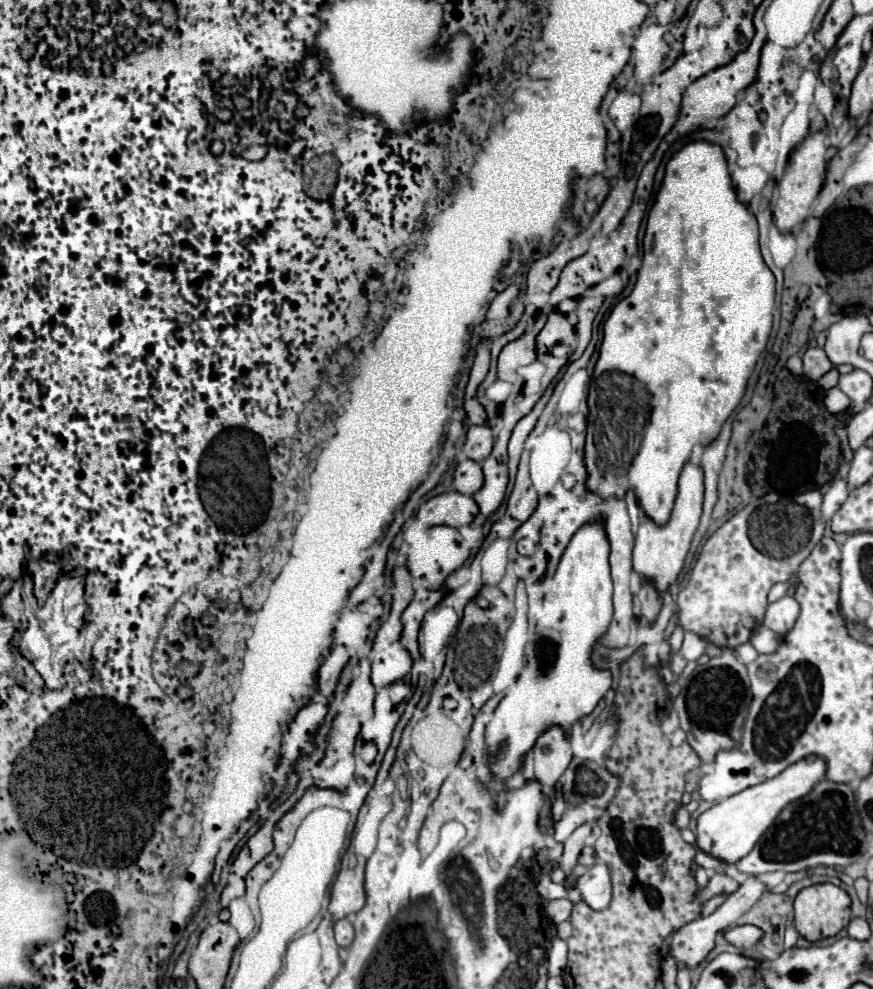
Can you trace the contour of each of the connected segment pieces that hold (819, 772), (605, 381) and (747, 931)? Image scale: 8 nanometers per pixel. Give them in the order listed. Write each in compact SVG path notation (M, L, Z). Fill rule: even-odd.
M807 756L791 764L791 768L785 768L779 776L725 798L697 818L697 846L725 860L727 864L735 864L737 860L741 860L741 856L747 856L753 850L757 840L767 832L767 828L775 822L783 808L807 796L825 778L825 774L825 760L819 756Z
M691 142L683 146L669 162L667 162L667 172L663 178L663 186L657 194L657 200L649 212L647 220L647 232L643 240L643 264L639 268L639 278L633 288L633 292L623 298L613 312L609 314L605 326L603 326L603 342L599 350L599 360L593 370L593 380L591 380L591 390L587 398L589 406L589 416L587 416L587 440L585 440L585 468L587 468L587 490L595 494L601 500L611 500L611 498L621 498L629 490L637 496L639 506L643 508L643 514L653 520L657 526L667 524L671 508L675 504L677 496L677 480L683 470L683 466L691 458L691 450L695 444L707 446L713 440L717 440L721 426L725 420L733 414L733 410L739 406L747 380L753 374L753 368L757 364L757 358L767 346L769 334L771 334L771 322L773 322L773 308L775 308L775 278L771 270L765 266L761 252L759 252L759 242L757 242L757 220L749 212L747 206L739 204L737 194L731 186L731 176L727 170L727 160L721 152L719 146L707 144L707 142Z
M737 926L737 928L727 930L723 936L725 936L727 942L735 944L737 948L747 950L749 946L757 944L757 940L763 936L763 932L759 928L755 928L755 926Z

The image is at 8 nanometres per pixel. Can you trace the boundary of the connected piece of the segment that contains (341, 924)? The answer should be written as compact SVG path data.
M347 918L335 922L335 940L337 940L337 944L339 944L341 948L349 948L351 942L353 942L353 938L355 938L353 926L349 924Z

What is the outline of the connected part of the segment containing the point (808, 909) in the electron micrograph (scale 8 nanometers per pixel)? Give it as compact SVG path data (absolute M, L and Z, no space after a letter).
M815 884L803 888L795 898L795 928L809 942L817 942L829 936L835 936L851 920L851 900L849 894L835 884Z

